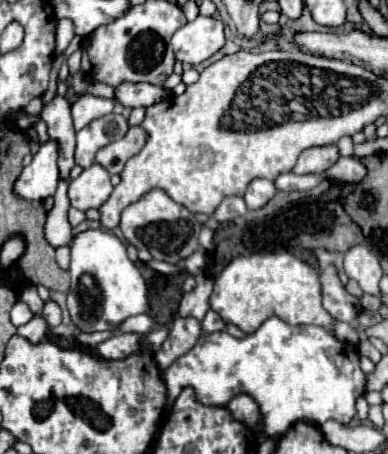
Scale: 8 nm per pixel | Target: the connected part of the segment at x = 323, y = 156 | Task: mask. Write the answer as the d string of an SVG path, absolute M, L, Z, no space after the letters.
M321 146L321 148L309 148L301 152L297 158L297 164L293 168L295 174L313 174L313 172L325 172L329 166L333 166L339 160L337 146Z

